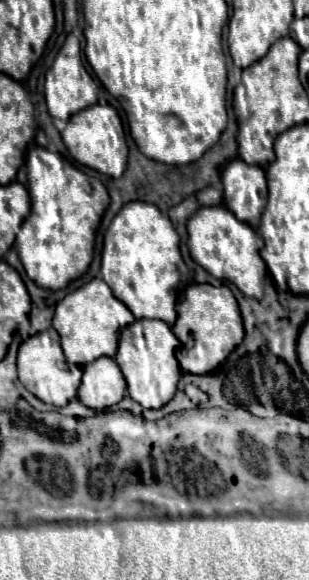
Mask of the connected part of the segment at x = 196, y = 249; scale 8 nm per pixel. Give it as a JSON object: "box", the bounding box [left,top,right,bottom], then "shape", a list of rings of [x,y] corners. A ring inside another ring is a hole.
{"box":[187,206,265,298],"shape":[[[207,206],[199,208],[187,222],[189,232],[189,252],[191,258],[201,264],[211,276],[219,280],[227,280],[235,284],[245,296],[261,298],[263,296],[263,276],[261,266],[265,266],[261,254],[259,254],[259,236],[249,226],[243,224],[233,216],[231,210],[225,206]]]}

